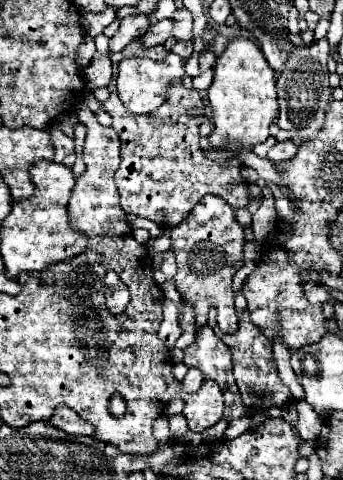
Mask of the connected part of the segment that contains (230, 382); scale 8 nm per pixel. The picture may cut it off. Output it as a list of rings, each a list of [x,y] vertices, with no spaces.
[[[205,325],[195,331],[197,345],[183,349],[183,362],[188,368],[201,369],[203,375],[215,379],[225,395],[225,419],[237,419],[247,409],[241,403],[239,389],[231,371],[231,351]]]

